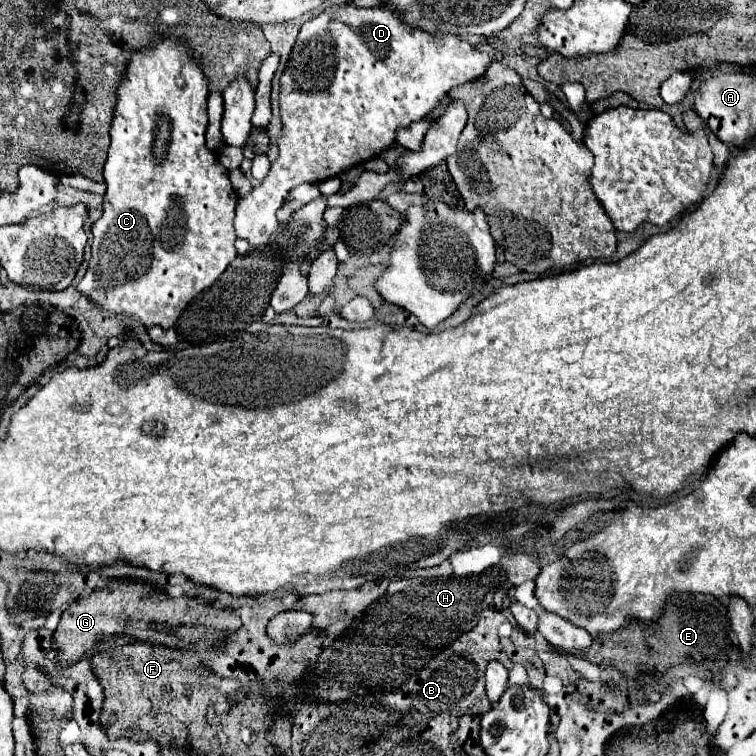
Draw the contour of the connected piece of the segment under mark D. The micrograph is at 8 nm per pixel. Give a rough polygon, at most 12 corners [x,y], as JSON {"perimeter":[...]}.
{"perimeter":[[387,7],[303,23],[279,155],[239,199],[265,245],[301,183],[377,157],[491,57]]}

